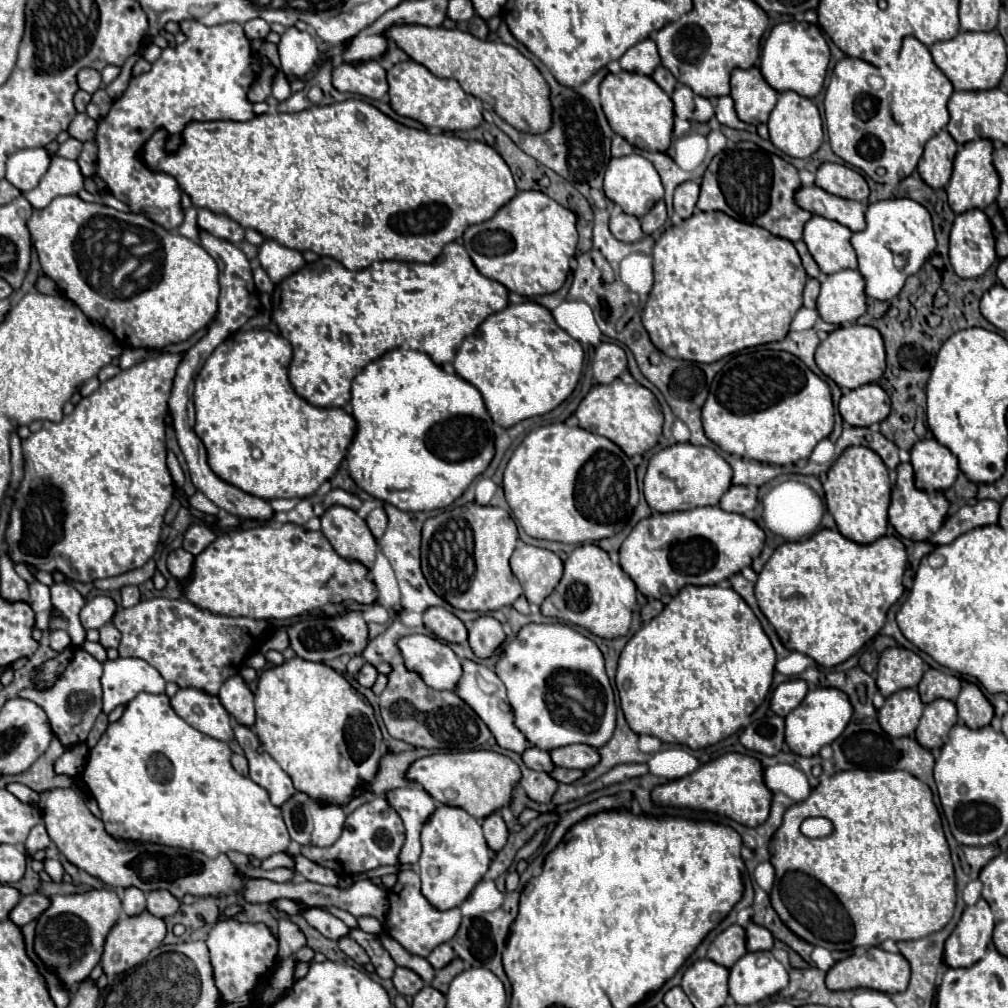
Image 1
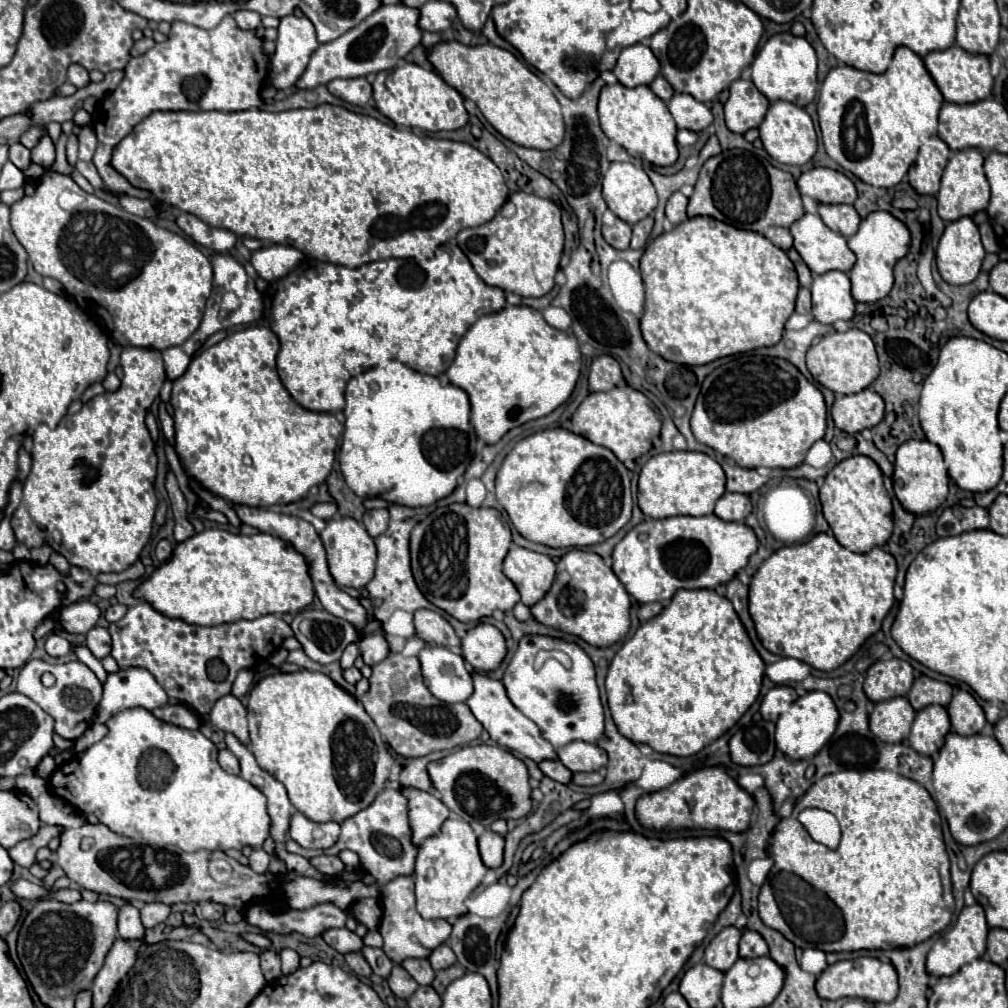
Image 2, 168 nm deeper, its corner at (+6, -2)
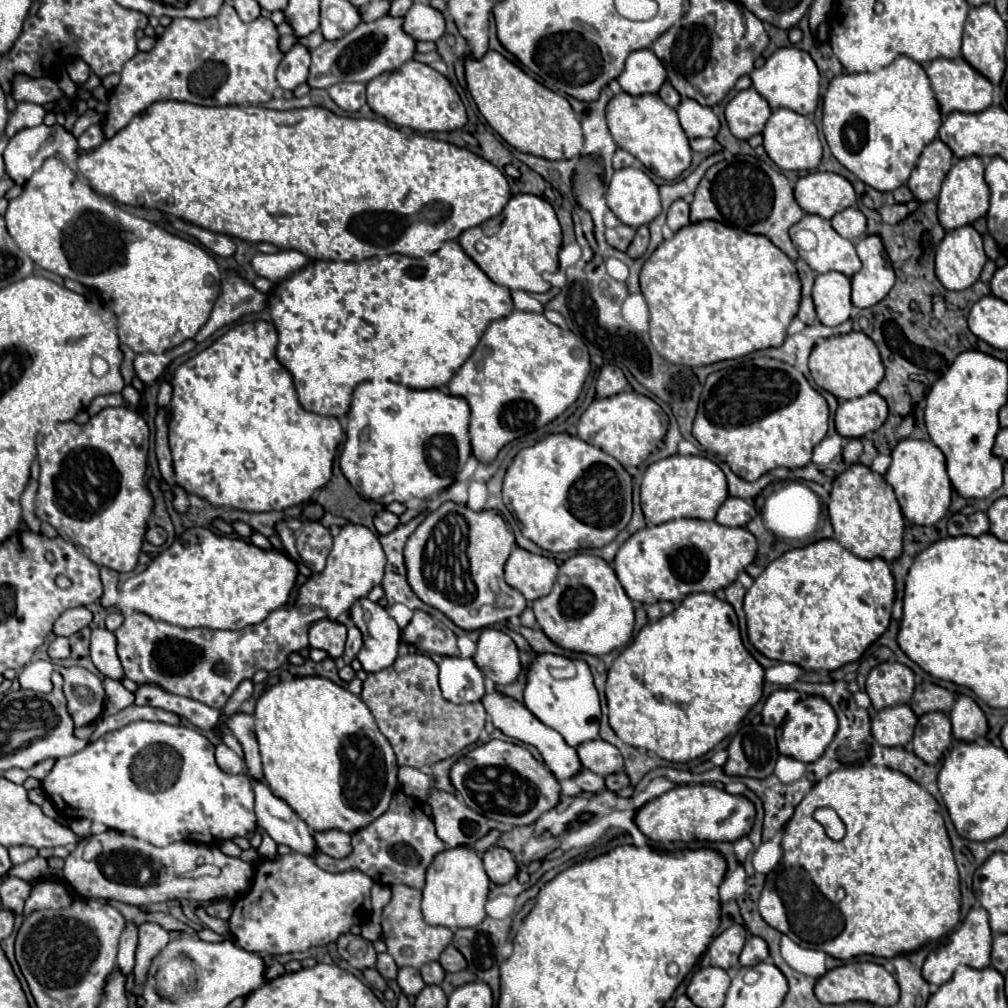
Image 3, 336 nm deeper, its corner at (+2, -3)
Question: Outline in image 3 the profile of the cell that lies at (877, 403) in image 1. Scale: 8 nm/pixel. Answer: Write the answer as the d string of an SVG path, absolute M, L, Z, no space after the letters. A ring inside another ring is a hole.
M869 392L855 400L839 402L834 416L835 428L845 438L861 438L877 430L887 418L887 402L877 394Z

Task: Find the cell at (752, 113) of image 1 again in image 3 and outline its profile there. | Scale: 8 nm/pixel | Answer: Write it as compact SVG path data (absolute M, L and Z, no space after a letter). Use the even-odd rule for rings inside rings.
M753 88L737 92L725 108L727 124L739 140L749 140L753 134L761 134L769 116L771 108L767 100Z

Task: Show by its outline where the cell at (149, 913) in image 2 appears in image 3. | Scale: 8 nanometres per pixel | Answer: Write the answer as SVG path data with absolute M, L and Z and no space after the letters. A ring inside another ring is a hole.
M151 922L141 924L139 926L139 944L137 944L137 952L135 952L135 968L141 958L139 968L149 970L153 958L167 946L169 940L171 938L169 938L167 930L163 930L159 924L151 924Z

